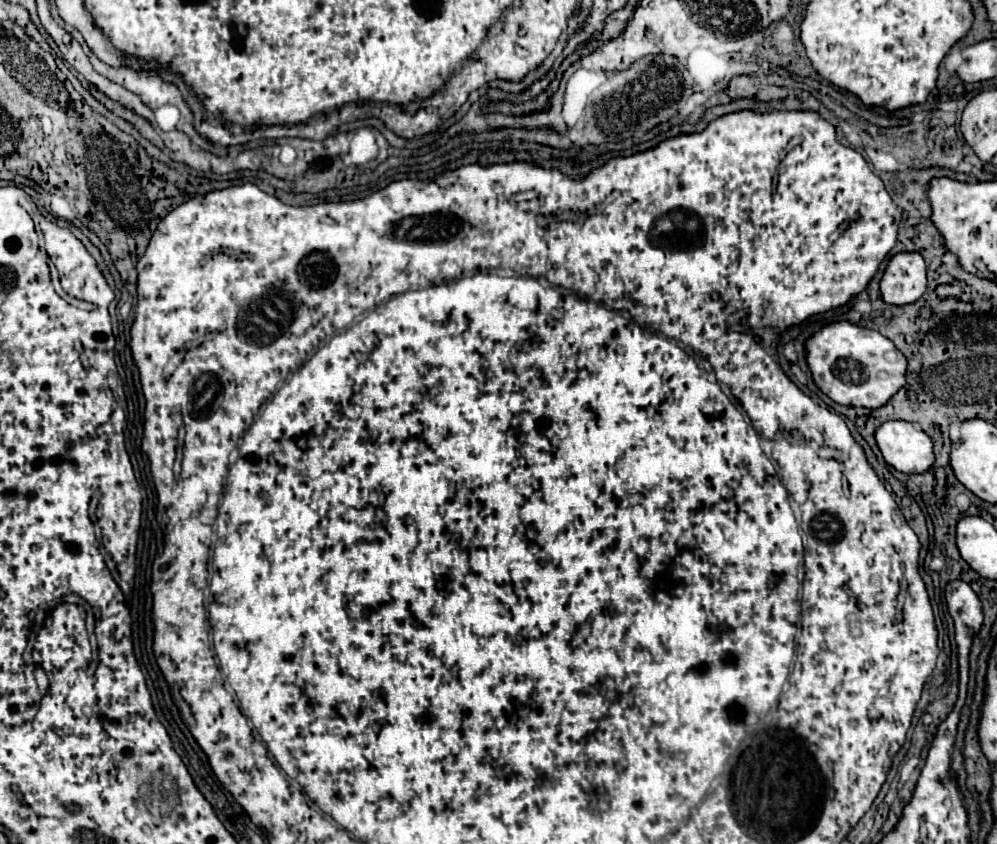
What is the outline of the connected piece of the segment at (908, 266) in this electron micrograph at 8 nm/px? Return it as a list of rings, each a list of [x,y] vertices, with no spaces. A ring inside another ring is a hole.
[[[899,252],[891,258],[883,280],[881,294],[889,304],[915,302],[925,292],[925,262],[915,252]]]

